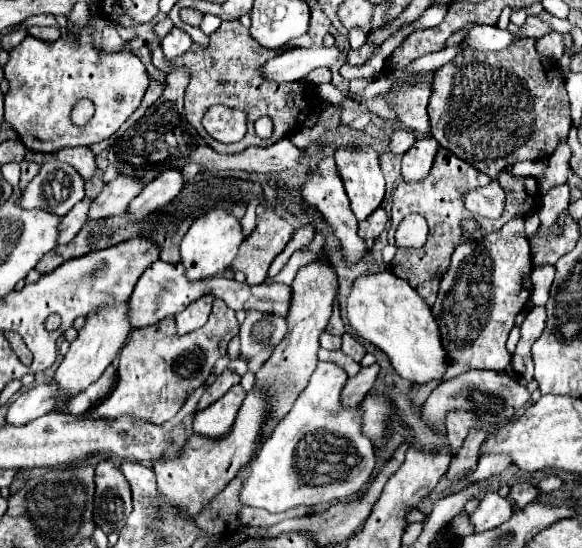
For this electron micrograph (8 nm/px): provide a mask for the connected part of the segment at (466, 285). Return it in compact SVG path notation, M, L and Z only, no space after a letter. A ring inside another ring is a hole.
M524 217L510 219L508 225L484 235L480 241L472 239L456 247L432 307L444 349L452 357L444 381L472 369L504 371L510 365L512 357L506 351L506 339L514 327L516 315L530 299L530 271L532 259L524 233Z

